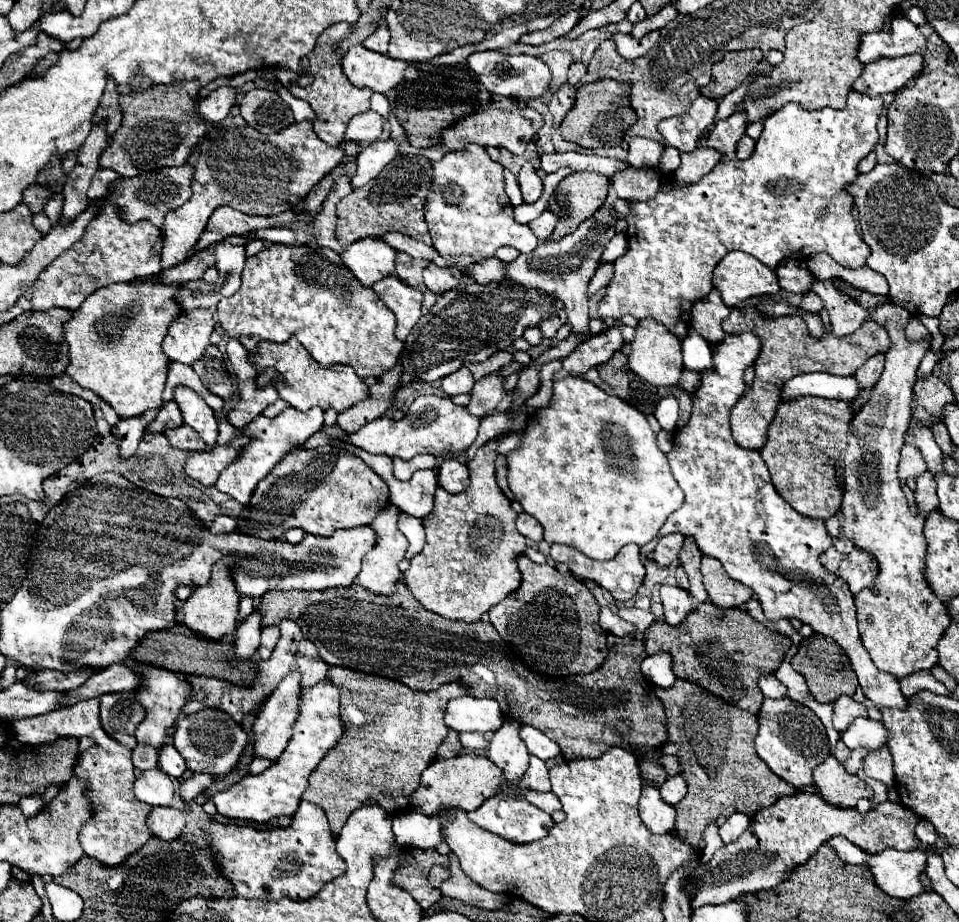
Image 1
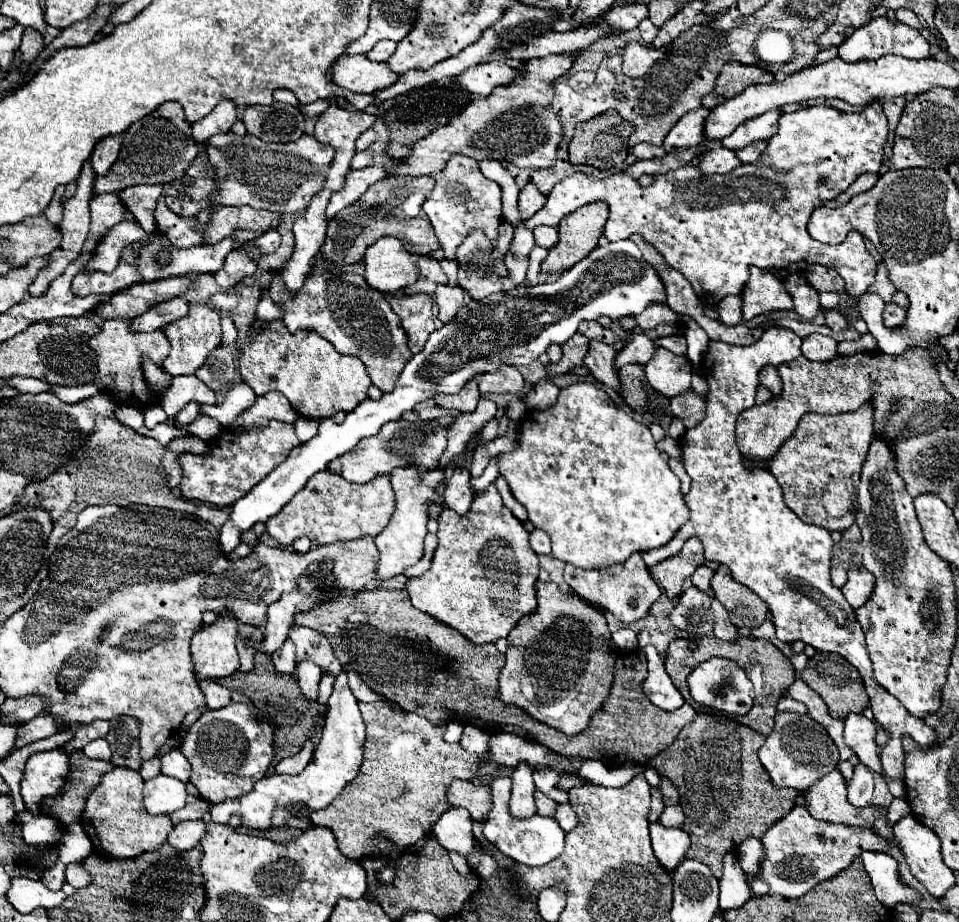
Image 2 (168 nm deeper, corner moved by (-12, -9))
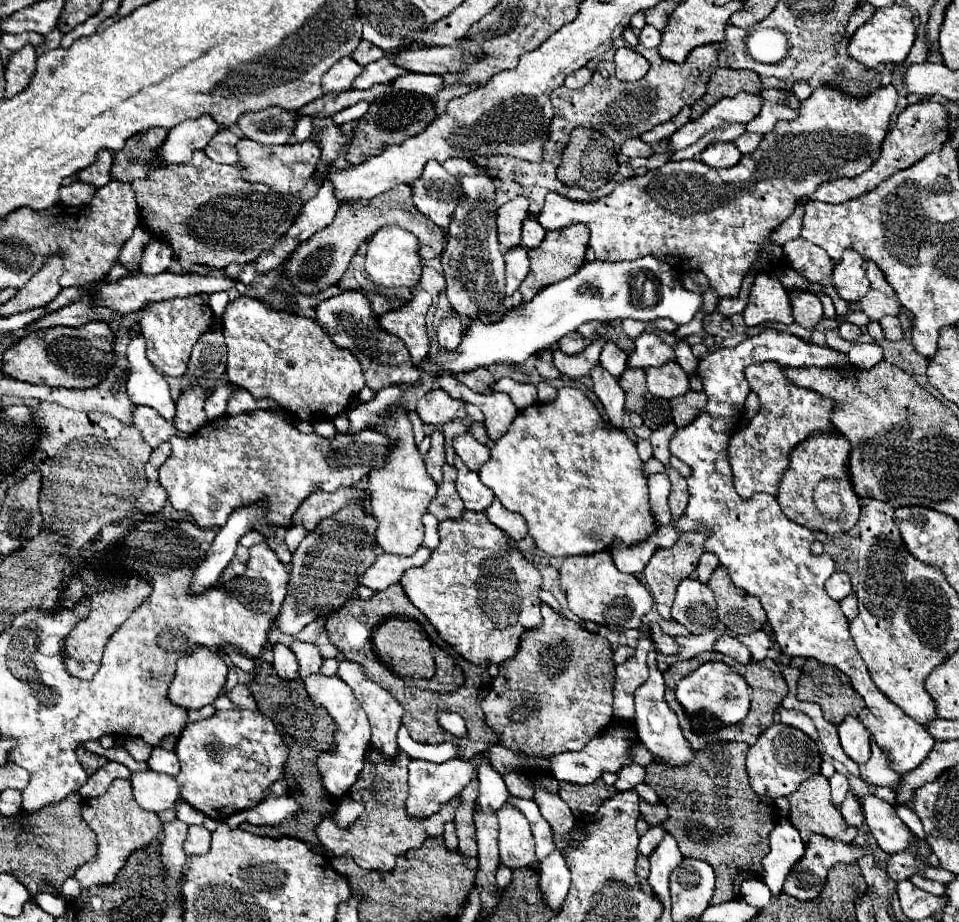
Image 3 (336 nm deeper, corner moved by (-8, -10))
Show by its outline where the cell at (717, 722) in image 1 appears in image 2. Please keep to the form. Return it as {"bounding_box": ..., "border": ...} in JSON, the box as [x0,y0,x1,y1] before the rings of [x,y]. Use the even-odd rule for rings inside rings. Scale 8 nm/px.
{"bounding_box":[647,714,799,880],"border":[[[697,714],[665,752],[647,762],[647,768],[655,768],[661,776],[669,778],[681,796],[679,804],[685,814],[681,830],[691,838],[687,858],[705,862],[717,880],[723,874],[725,854],[737,854],[737,846],[745,838],[761,838],[775,822],[789,814],[795,806],[795,796],[799,796],[793,788],[773,786],[757,758],[763,742],[765,736],[735,720]]]}

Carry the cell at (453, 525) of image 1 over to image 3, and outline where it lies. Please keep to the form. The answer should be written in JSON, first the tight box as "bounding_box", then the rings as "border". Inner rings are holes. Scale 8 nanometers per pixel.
{"bounding_box":[403,511,543,667],"border":[[[465,511],[459,519],[441,521],[439,537],[441,543],[433,551],[431,559],[421,567],[403,573],[403,591],[409,601],[435,625],[439,635],[467,661],[483,667],[489,667],[491,663],[499,665],[515,655],[523,631],[543,623],[537,595],[541,587],[541,573],[515,545],[509,543],[509,535],[489,521],[485,511]]]}

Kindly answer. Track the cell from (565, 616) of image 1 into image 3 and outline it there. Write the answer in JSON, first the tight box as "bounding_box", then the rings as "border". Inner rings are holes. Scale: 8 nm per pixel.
{"bounding_box":[481,603,615,775],"border":[[[541,603],[541,615],[543,625],[521,635],[517,653],[499,665],[499,675],[495,677],[489,695],[481,703],[485,721],[499,735],[499,743],[513,751],[523,751],[531,757],[522,770],[528,775],[550,773],[549,755],[583,749],[613,719],[611,703],[615,663],[611,659],[613,651],[607,637],[587,631],[579,623],[559,615],[547,603]]]}

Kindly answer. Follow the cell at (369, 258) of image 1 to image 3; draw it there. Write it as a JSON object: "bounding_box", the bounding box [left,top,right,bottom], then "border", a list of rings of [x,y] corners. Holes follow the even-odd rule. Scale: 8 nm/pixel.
{"bounding_box":[365,227,421,287],"border":[[[383,227],[367,243],[365,271],[375,285],[383,287],[415,287],[421,279],[421,257],[417,253],[417,237],[401,227]]]}

